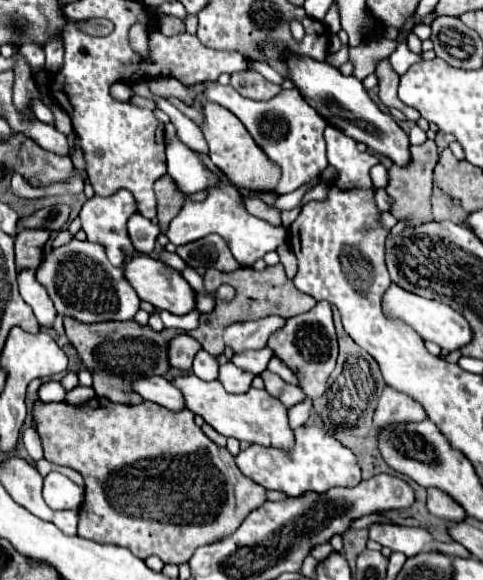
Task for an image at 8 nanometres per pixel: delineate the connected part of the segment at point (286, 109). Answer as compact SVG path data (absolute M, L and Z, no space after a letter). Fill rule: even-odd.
M203 82L203 86L205 86L203 92L201 92L195 100L197 100L197 102L203 102L203 100L207 100L207 102L217 102L217 104L225 106L227 110L231 110L231 112L245 124L245 128L249 130L249 134L253 136L253 140L263 148L263 152L265 152L273 162L277 162L277 164L281 166L281 180L279 180L279 184L277 184L277 188L275 188L273 192L277 192L277 194L293 192L293 190L297 190L299 186L303 186L305 182L321 176L321 172L327 168L327 150L323 135L327 122L305 102L305 98L301 96L301 92L299 92L297 88L293 88L293 90L281 90L281 94L275 96L273 100L269 100L269 102L255 102L255 100L249 100L249 98L241 96L241 94L239 94L233 86L229 86L229 84L223 86L223 84L219 84L219 82ZM263 124L269 124L269 132L263 132Z

